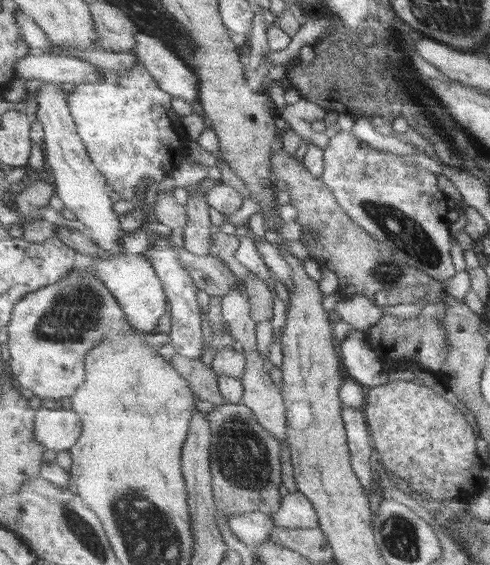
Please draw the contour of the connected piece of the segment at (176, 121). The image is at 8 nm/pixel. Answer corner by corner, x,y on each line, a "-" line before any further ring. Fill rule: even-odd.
141,63
132,70
105,70
104,78
97,83
76,85
72,93
68,93
68,102
76,120
79,134
88,146
95,165
105,174
111,189
118,191
123,200
137,199
137,189
146,179
163,183
173,173
185,157
188,145
187,135
183,127
182,116
173,107
173,95
161,87
152,71

